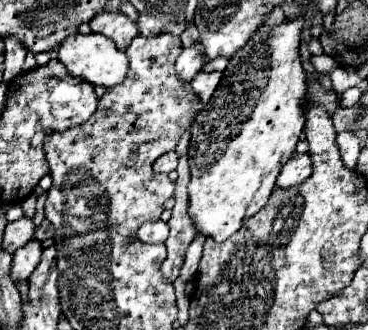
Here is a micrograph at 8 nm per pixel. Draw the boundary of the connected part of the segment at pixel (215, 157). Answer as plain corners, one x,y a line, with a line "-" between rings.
295,18
273,28
257,30
253,40
249,40
249,44
231,58
213,100
203,106
191,126
189,216
197,232
203,236
223,242
233,236
245,220
255,216
267,204
281,166
295,152
305,126
303,100
307,96
307,76
299,60
301,28
303,18

